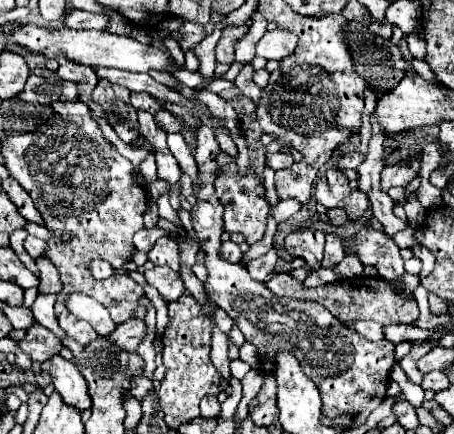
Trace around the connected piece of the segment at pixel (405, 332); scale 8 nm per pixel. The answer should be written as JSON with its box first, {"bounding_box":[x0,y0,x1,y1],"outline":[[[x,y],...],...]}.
{"bounding_box":[384,325,434,345],"outline":[[[386,325],[384,327],[384,339],[392,341],[394,345],[400,341],[424,341],[430,337],[434,331],[428,329],[418,329],[414,325]]]}

